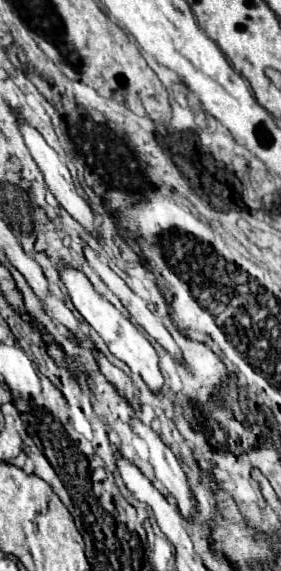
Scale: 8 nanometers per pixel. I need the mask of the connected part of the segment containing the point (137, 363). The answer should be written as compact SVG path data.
M63 268L61 270L61 280L63 280L63 284L65 284L65 288L67 288L69 296L71 296L73 306L79 310L79 314L85 318L85 322L91 324L97 330L97 334L105 340L105 344L111 350L111 354L117 356L119 360L123 360L131 368L131 372L137 372L145 380L145 384L149 386L149 390L153 394L163 394L165 378L163 378L163 374L159 370L159 364L157 364L157 352L149 344L149 340L133 326L133 322L129 318L125 318L111 302L101 298L93 290L91 282L83 276L83 272L73 270L73 268Z

